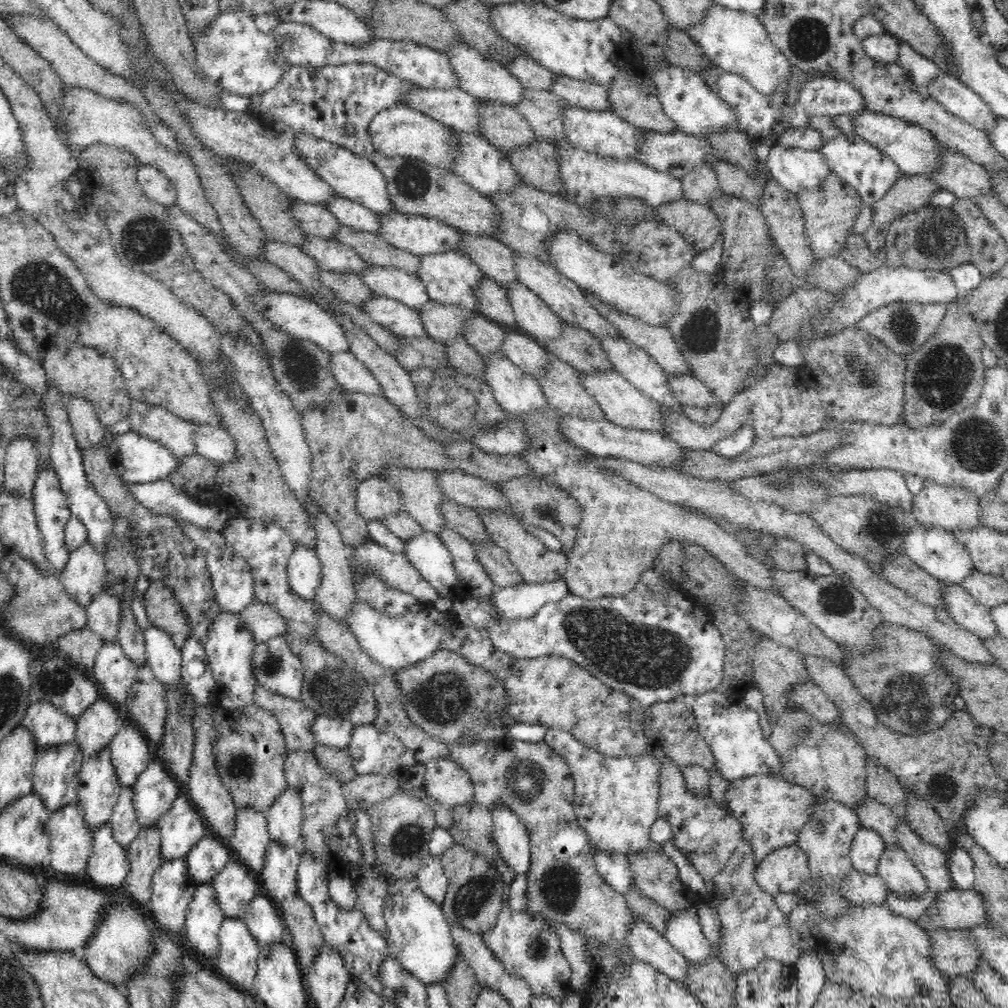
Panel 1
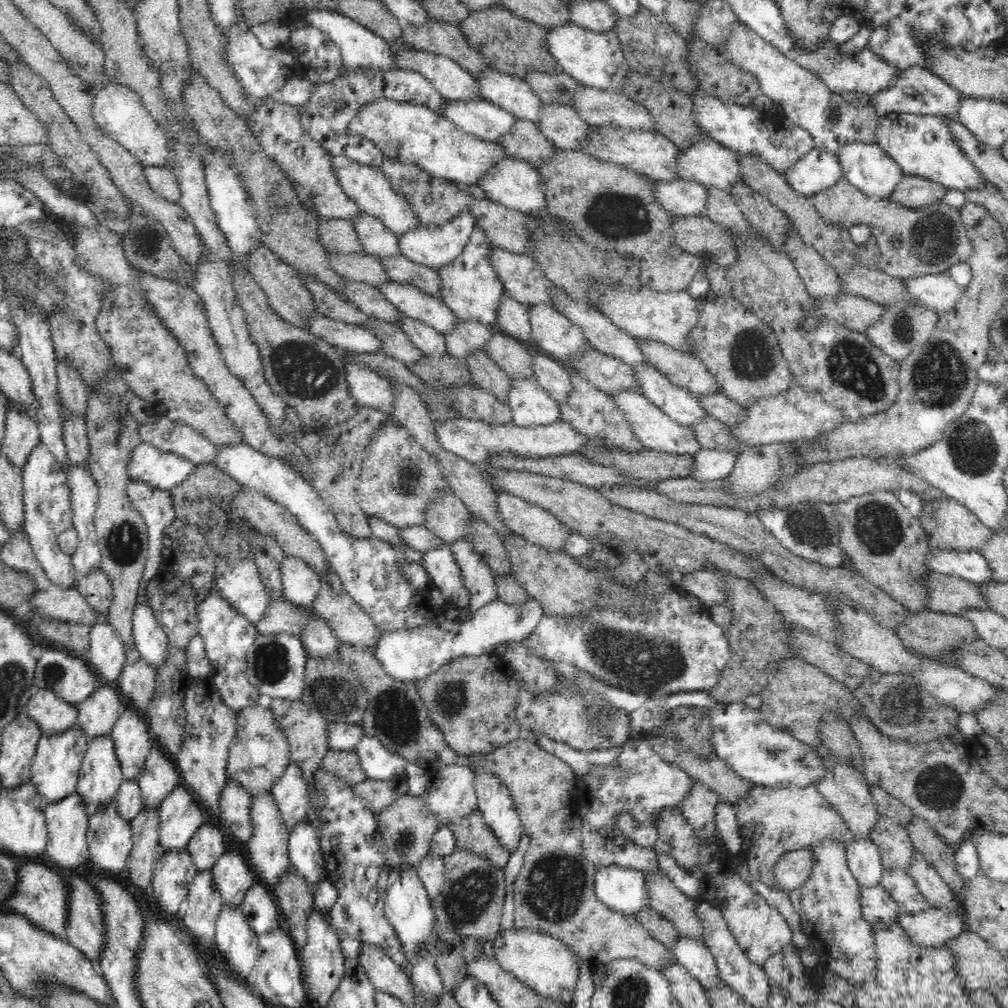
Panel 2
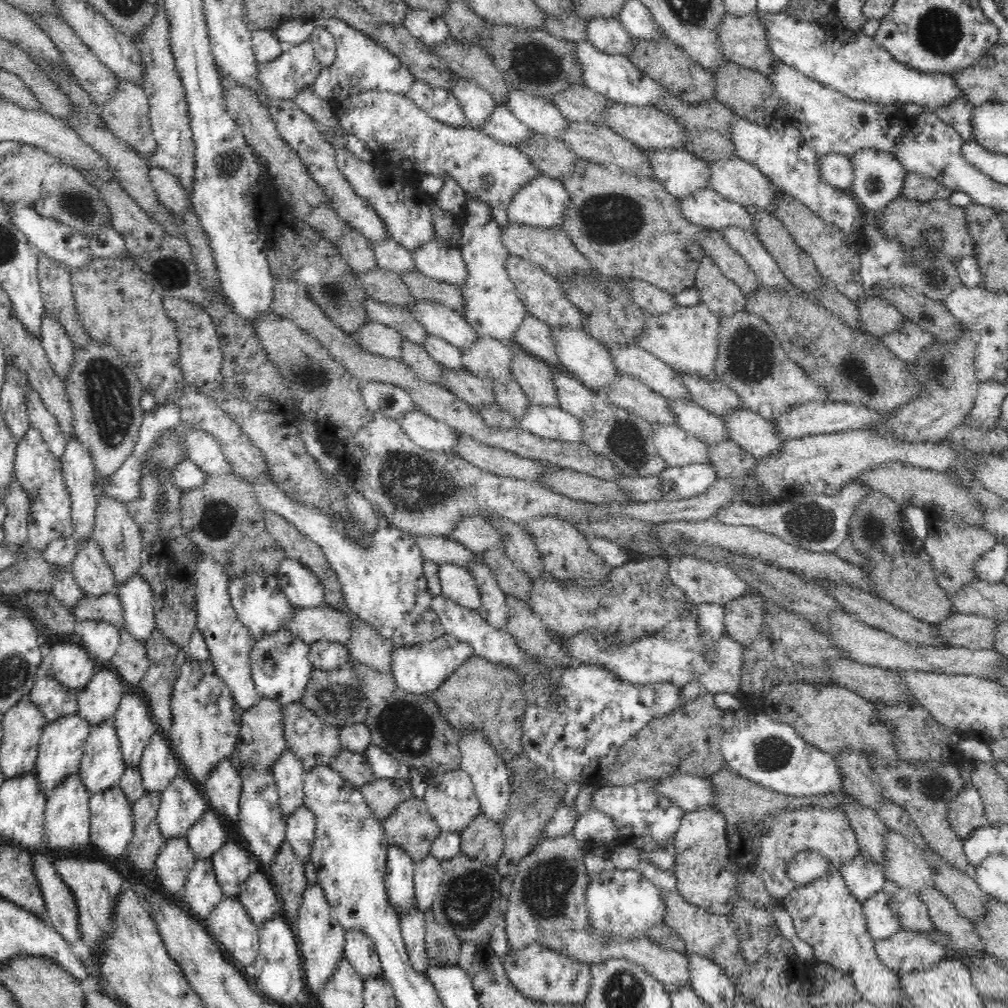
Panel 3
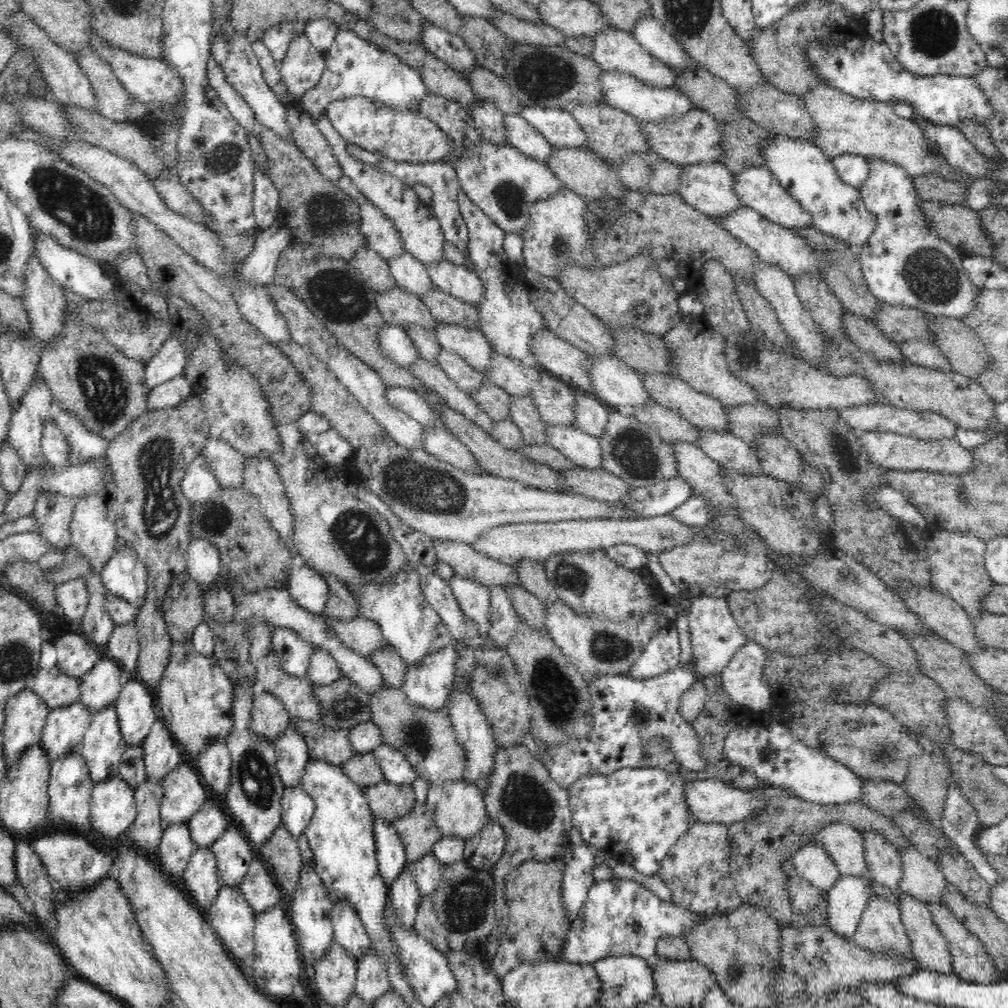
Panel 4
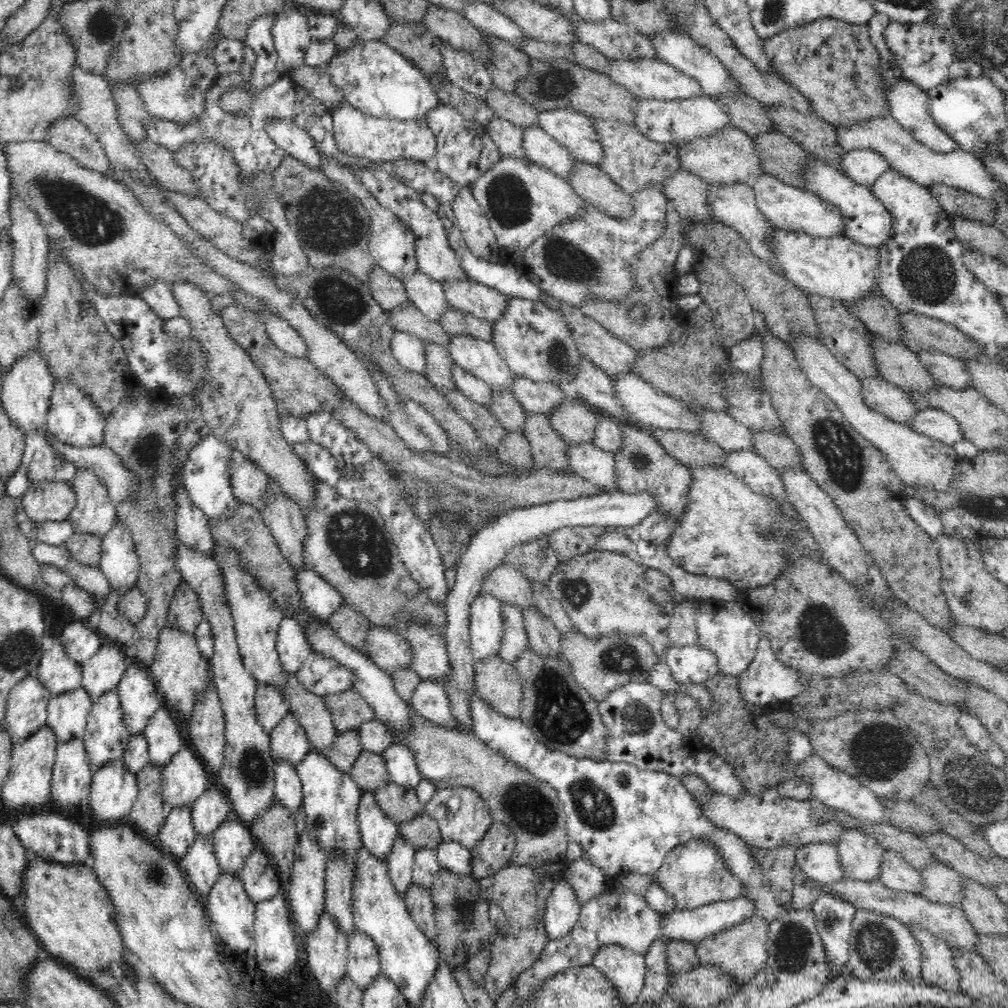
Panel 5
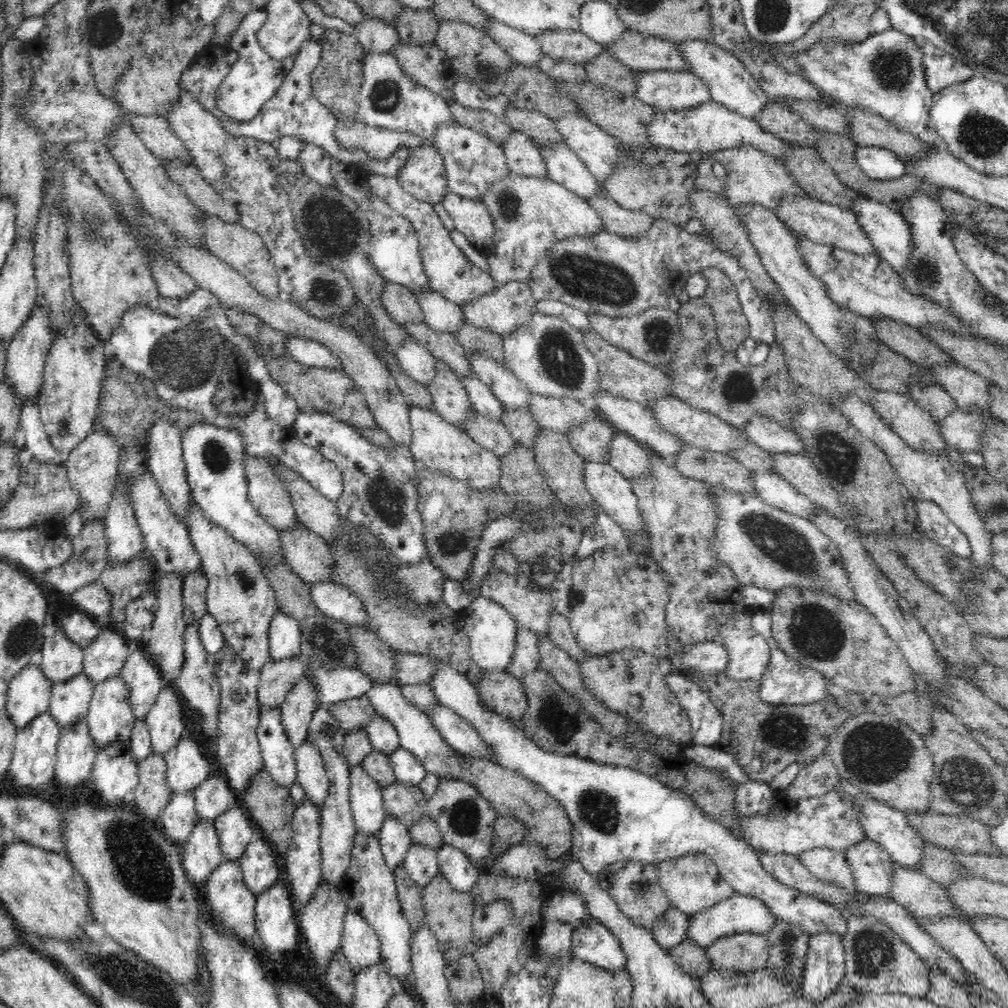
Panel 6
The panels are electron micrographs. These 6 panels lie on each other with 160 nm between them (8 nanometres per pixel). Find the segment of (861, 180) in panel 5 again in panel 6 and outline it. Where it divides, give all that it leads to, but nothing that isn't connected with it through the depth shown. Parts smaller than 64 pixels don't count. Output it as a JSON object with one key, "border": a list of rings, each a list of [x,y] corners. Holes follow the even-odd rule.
{"border":[[[858,147],[856,161],[865,176],[874,181],[893,182],[907,174],[903,160],[891,150],[881,147]]]}

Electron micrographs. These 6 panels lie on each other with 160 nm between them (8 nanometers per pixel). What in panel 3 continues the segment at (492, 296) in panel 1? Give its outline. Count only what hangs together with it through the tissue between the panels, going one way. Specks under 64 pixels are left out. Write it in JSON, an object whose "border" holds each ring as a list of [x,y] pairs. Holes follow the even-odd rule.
{"border":[[[529,313],[516,330],[513,343],[533,357],[545,361],[546,364],[558,366],[558,353],[554,349],[550,326]]]}

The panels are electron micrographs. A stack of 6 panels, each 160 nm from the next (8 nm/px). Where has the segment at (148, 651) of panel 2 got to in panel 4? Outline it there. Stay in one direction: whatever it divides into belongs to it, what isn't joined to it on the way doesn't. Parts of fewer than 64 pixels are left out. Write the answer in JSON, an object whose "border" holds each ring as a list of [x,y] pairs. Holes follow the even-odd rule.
{"border":[[[128,544],[115,549],[100,575],[108,592],[122,597],[139,610],[144,606],[147,595],[146,565]]]}

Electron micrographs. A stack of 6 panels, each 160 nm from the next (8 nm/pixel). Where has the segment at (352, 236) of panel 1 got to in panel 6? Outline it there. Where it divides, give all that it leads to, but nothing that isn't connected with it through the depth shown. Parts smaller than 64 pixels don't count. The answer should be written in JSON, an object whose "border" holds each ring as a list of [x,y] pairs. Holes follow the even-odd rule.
{"border":[[[464,322],[464,326],[453,334],[465,348],[468,357],[474,352],[486,352],[494,360],[504,361],[502,337],[499,334],[482,330],[468,322]]]}

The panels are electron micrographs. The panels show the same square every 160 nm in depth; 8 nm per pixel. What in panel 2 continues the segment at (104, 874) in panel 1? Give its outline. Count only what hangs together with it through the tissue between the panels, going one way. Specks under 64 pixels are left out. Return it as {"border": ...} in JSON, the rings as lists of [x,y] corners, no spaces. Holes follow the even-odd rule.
{"border":[[[115,801],[90,815],[86,832],[88,857],[104,874],[125,870],[134,839],[132,827],[118,814]]]}

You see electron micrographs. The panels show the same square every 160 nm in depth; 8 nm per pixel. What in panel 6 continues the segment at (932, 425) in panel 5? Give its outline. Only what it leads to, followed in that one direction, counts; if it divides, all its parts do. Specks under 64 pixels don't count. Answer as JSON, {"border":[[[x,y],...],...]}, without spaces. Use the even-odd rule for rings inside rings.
{"border":[[[954,410],[950,417],[938,423],[938,432],[946,443],[960,452],[979,452],[980,438],[986,428],[983,416],[977,412]]]}

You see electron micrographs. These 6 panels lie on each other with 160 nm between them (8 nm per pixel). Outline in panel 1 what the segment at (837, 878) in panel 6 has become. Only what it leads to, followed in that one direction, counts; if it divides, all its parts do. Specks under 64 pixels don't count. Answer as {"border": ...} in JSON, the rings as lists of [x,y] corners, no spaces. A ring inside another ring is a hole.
{"border":[[[798,844],[778,848],[758,864],[754,878],[767,895],[795,893],[811,878],[809,858]]]}

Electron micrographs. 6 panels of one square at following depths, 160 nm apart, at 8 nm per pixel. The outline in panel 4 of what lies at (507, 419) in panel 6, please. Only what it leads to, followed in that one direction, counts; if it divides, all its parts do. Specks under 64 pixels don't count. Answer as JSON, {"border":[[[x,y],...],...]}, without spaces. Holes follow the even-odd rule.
{"border":[[[485,380],[471,396],[477,406],[482,408],[495,423],[511,419],[512,396],[503,388]]]}

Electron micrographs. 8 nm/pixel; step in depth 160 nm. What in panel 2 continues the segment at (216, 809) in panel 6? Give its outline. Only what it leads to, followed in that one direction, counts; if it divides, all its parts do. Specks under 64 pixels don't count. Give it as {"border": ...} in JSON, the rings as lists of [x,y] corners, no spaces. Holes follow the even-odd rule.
{"border":[[[202,823],[198,832],[188,843],[187,849],[199,871],[211,870],[214,863],[224,854],[224,834],[219,827]]]}

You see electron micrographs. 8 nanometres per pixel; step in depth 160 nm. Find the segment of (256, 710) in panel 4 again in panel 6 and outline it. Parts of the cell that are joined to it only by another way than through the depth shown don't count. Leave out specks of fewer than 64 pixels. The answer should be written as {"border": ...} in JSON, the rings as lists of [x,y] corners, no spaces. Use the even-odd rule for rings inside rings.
{"border":[[[300,657],[270,659],[261,669],[261,682],[257,688],[260,709],[279,707],[294,684],[307,672],[306,663]]]}

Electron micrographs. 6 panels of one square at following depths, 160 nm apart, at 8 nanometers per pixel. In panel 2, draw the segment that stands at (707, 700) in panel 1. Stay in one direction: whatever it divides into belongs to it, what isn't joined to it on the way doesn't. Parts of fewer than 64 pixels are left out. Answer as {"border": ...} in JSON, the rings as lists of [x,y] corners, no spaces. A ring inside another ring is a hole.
{"border":[[[719,701],[710,708],[710,725],[712,725],[711,743],[715,754],[722,758],[740,778],[752,781],[755,786],[770,788],[790,788],[814,785],[824,776],[823,759],[814,747],[801,742],[788,729],[776,729],[756,709],[748,707],[744,701],[724,703]]]}

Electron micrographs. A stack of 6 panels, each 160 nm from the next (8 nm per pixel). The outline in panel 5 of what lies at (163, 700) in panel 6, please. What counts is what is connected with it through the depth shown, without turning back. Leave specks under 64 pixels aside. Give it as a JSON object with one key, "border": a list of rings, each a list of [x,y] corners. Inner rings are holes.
{"border":[[[164,705],[150,718],[143,735],[149,745],[149,762],[156,766],[168,764],[183,748],[178,721]]]}

